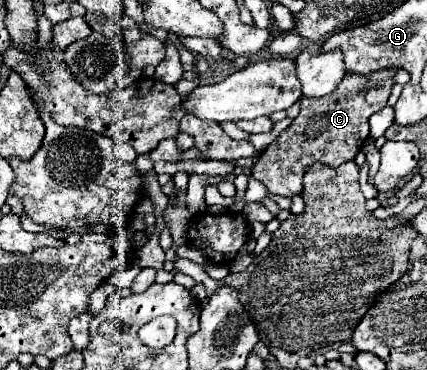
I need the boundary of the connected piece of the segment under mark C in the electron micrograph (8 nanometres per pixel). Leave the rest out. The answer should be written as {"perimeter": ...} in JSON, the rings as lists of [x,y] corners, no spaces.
{"perimeter":[[[398,69],[376,71],[376,75],[344,75],[342,83],[332,95],[300,101],[300,115],[272,141],[260,155],[258,163],[252,167],[254,179],[264,183],[268,193],[280,197],[294,197],[302,193],[304,169],[320,161],[330,167],[338,167],[346,161],[354,161],[362,143],[368,139],[368,119],[372,113],[386,107],[392,93],[394,75]]]}

